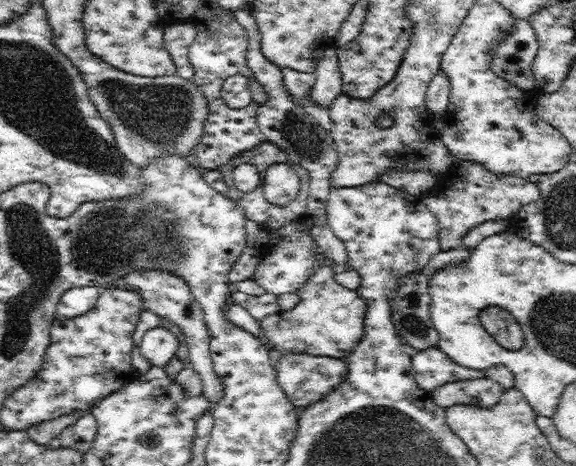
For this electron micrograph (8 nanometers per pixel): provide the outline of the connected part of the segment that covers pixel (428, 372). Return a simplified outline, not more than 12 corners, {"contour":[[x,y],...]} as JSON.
{"contour":[[438,346],[414,352],[416,384],[432,392],[484,372],[458,366]]}

